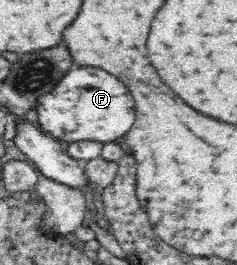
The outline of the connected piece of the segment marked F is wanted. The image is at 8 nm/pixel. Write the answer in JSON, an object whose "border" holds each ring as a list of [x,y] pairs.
{"border":[[[80,65],[68,70],[52,92],[38,98],[35,109],[38,127],[64,144],[86,139],[102,144],[121,142],[135,123],[134,100],[128,88],[112,74],[92,66]]]}

